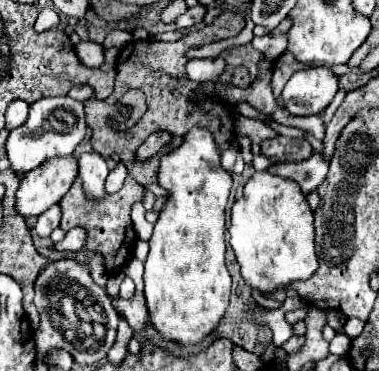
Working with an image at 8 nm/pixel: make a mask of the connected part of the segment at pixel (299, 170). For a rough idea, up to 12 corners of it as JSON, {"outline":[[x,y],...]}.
{"outline":[[316,151],[302,163],[278,163],[270,171],[294,179],[304,193],[326,179],[330,161]]}

